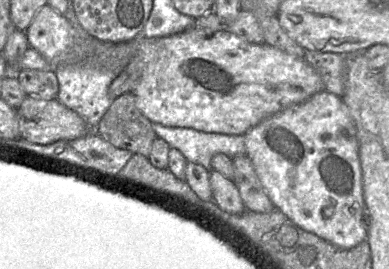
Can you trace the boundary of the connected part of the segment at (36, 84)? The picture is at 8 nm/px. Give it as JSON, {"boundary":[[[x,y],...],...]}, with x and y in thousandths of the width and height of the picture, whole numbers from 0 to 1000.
{"boundary":[[[57,257],[44,268],[41,283],[72,353],[121,372],[147,368],[152,309],[139,257]]]}

